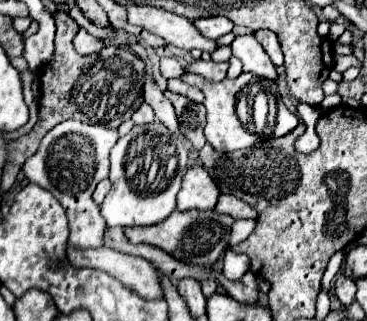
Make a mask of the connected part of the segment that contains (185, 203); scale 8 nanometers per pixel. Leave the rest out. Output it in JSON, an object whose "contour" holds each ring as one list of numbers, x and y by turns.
{"contour":[[190,166,182,178,182,188,176,198,178,210,212,210,220,190,202,166]]}

